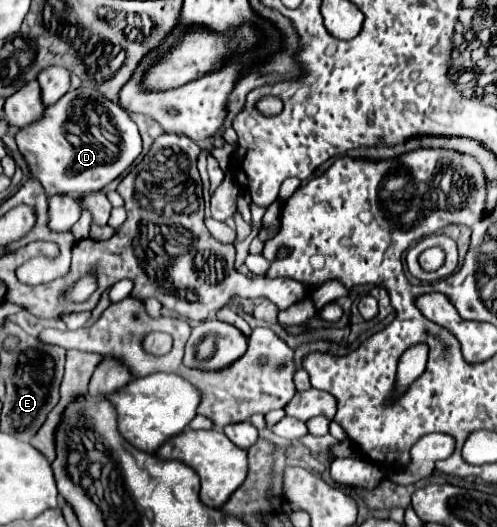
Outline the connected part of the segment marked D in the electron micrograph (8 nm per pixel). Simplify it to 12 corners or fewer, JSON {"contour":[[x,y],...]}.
{"contour":[[68,91],[16,143],[48,197],[102,191],[142,151],[130,115]]}

